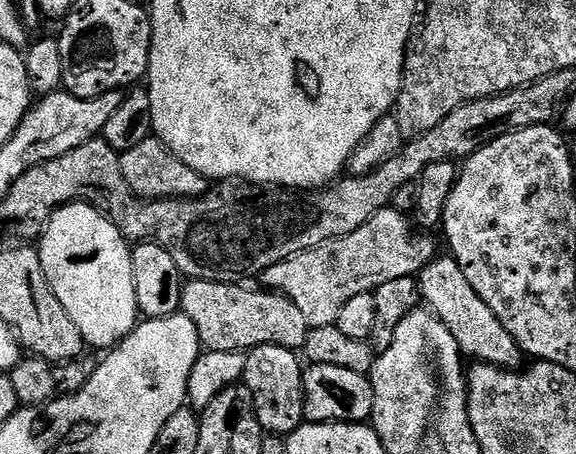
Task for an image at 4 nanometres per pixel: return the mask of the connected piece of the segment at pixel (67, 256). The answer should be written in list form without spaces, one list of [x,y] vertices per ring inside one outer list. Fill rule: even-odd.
[[[80,201],[59,207],[43,228],[39,254],[43,273],[75,321],[90,348],[112,349],[123,342],[139,322],[130,240],[103,211]]]

